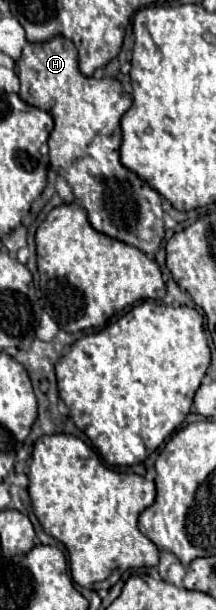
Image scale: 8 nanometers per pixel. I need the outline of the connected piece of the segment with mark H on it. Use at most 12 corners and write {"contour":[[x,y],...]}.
{"contour":[[72,41],[28,43],[20,97],[52,115],[50,167],[90,225],[146,255],[162,197],[120,163],[120,81]]}

